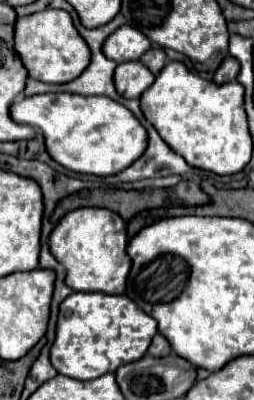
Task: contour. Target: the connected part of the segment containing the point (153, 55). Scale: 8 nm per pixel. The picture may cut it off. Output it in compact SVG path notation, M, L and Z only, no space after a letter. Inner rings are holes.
M155 46L155 48L151 48L151 50L147 50L147 52L143 54L141 62L143 62L143 64L145 64L145 66L155 74L155 76L159 76L161 68L163 68L163 66L165 66L165 62L167 62L167 56L165 56L163 48Z

